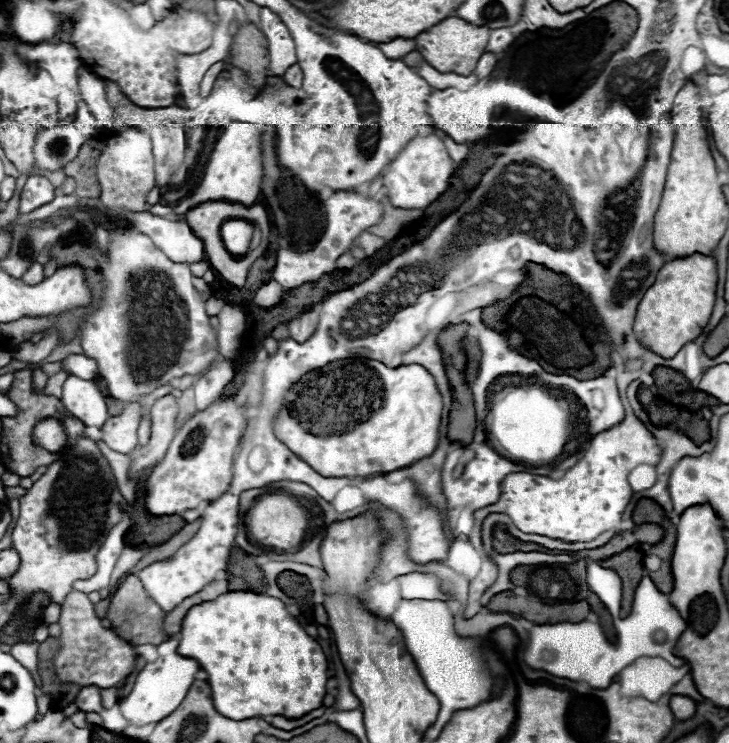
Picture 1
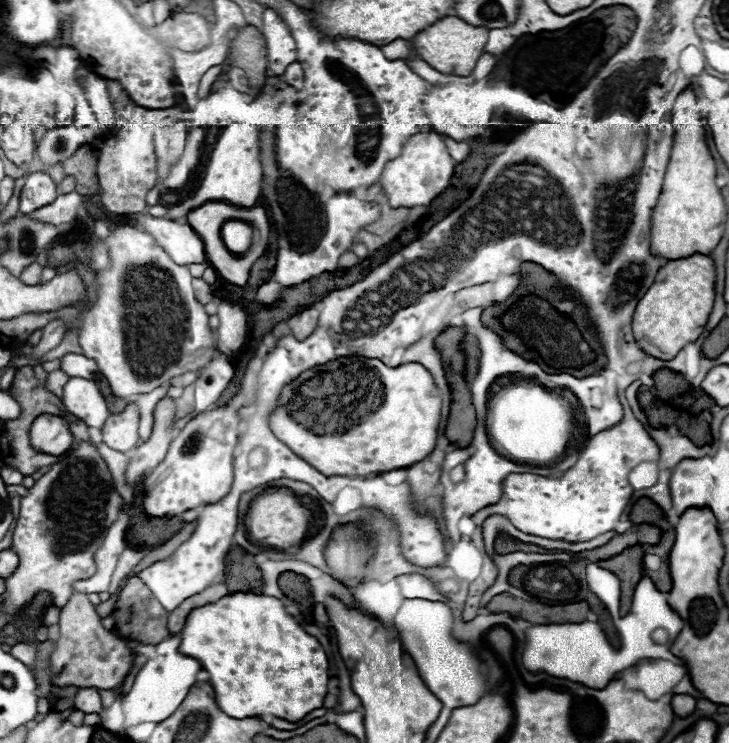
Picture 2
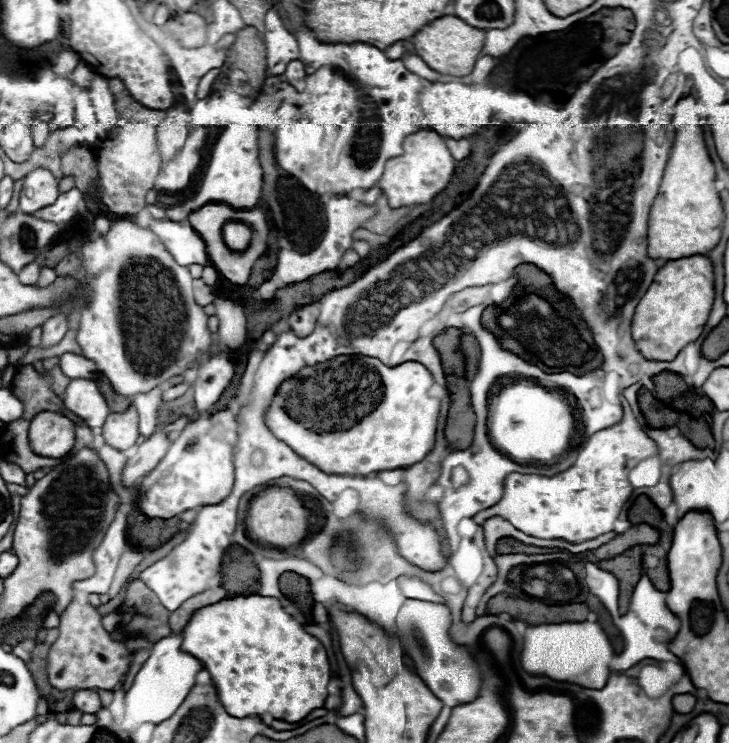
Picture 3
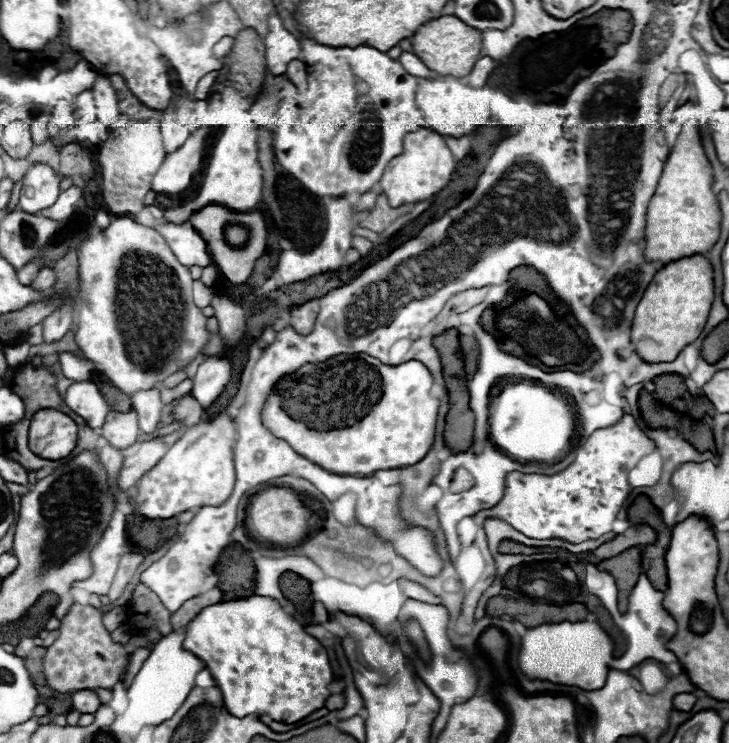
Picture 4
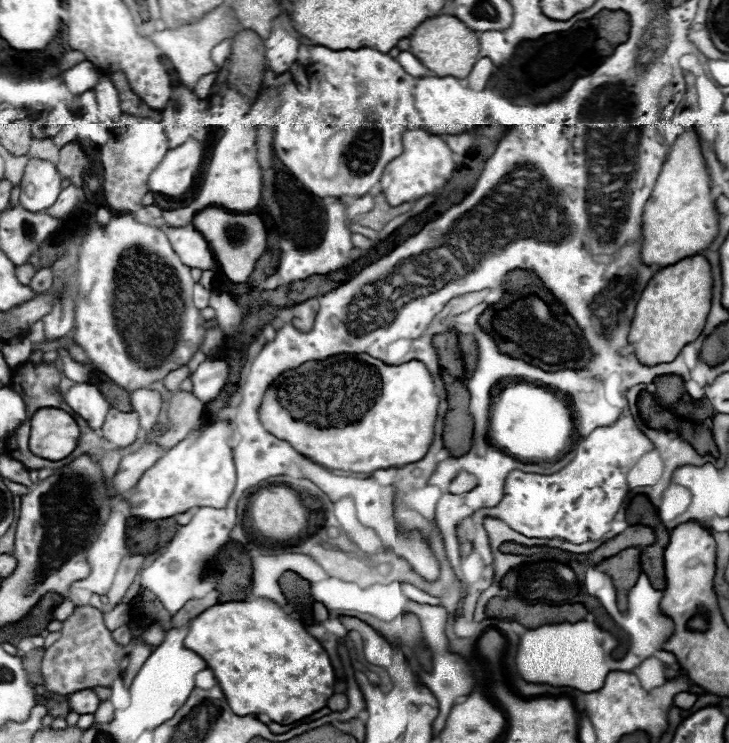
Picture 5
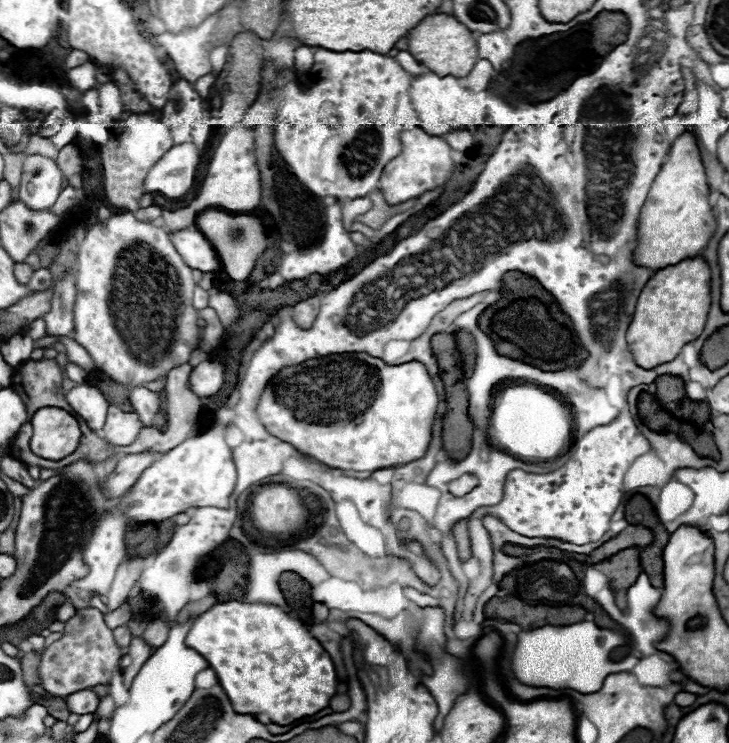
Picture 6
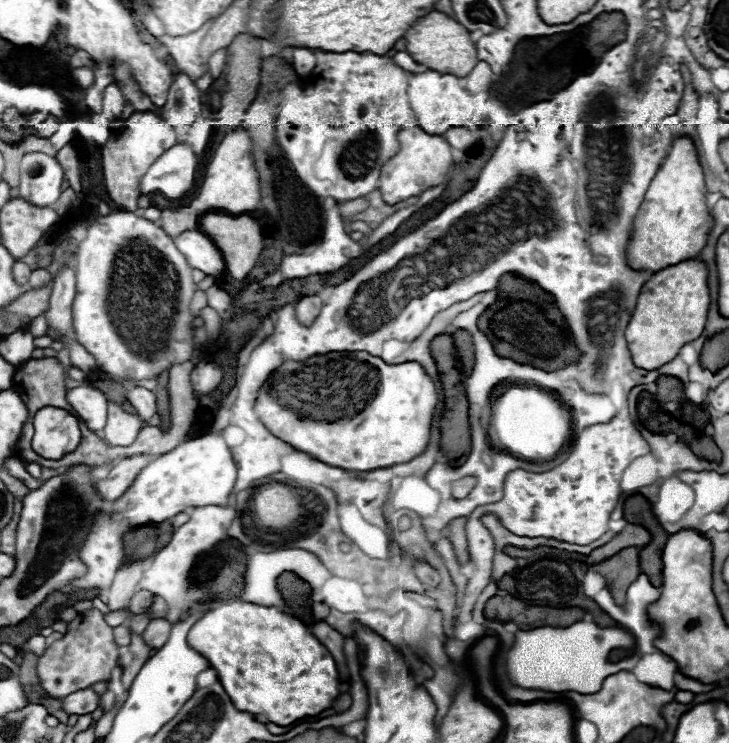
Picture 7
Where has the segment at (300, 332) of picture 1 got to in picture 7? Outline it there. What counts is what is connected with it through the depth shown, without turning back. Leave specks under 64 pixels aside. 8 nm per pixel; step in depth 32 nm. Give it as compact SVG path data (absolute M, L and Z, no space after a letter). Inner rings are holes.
M316 294L306 296L300 302L296 302L296 316L302 324L310 326L316 320L316 316L320 314L320 308L322 308L322 298L320 296L316 296Z

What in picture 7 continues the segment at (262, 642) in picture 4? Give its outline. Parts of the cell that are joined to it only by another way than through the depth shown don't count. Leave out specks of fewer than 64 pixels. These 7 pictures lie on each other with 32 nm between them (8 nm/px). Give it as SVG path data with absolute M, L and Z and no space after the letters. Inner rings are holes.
M226 602L206 612L190 630L188 644L218 672L226 694L238 710L264 714L278 726L332 708L340 696L336 662L308 628L274 606Z

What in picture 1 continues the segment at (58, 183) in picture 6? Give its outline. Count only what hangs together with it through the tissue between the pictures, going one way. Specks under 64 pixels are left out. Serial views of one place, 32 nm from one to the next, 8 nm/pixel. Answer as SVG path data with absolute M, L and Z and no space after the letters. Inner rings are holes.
M30 174L20 194L20 214L28 214L56 198L56 188L42 174Z

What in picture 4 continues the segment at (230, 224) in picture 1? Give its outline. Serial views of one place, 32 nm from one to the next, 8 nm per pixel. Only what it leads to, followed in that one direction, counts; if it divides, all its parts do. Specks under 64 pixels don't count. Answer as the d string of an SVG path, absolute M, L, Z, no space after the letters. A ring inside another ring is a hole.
M228 226L228 228L226 228L226 238L228 238L228 242L230 242L232 246L240 246L240 244L246 242L248 232L246 232L246 228L242 228L242 226Z

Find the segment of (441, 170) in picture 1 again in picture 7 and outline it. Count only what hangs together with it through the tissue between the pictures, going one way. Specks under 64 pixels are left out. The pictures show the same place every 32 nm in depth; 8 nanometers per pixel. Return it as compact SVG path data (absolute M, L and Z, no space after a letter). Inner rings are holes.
M414 126L398 132L398 142L400 142L398 154L394 154L382 166L382 176L378 180L378 190L386 204L402 202L410 196L422 194L430 186L442 184L452 166L452 146L444 140L444 136L428 134L420 126Z

